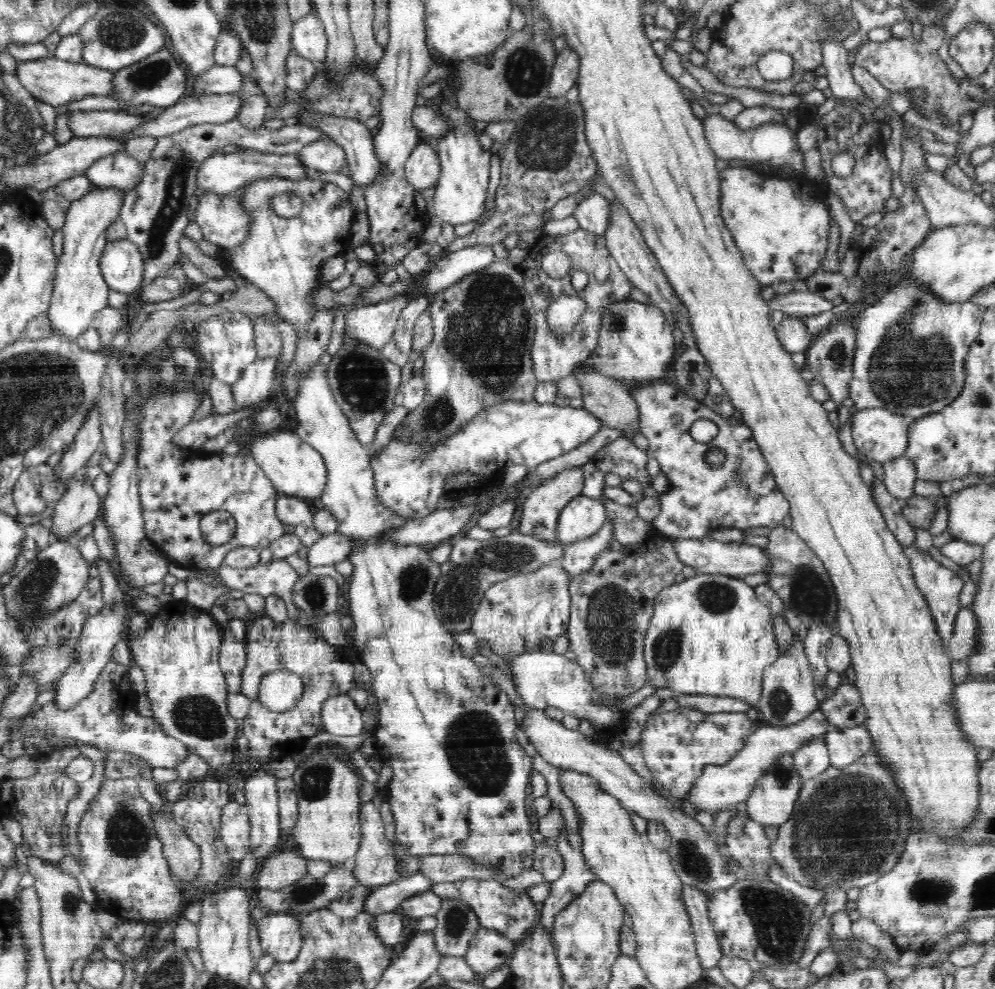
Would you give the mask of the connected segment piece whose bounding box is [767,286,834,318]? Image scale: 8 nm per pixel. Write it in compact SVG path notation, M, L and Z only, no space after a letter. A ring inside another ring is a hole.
M800 286L787 294L776 294L772 300L767 301L767 305L772 310L779 310L787 316L799 318L828 312L834 308L831 300Z

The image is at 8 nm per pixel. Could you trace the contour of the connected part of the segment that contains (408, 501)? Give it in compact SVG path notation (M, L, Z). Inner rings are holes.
M506 400L492 408L482 410L476 414L462 430L452 434L450 438L436 442L436 444L414 444L397 440L395 435L388 445L377 456L370 456L370 467L374 471L374 486L380 503L390 511L394 511L406 520L427 517L436 510L438 499L446 494L445 482L462 471L474 473L480 480L491 479L499 472L499 468L506 468L510 464L524 464L529 469L543 462L551 461L569 450L590 440L602 428L602 421L595 414L588 412L585 407L573 408L556 406L554 403L514 402Z

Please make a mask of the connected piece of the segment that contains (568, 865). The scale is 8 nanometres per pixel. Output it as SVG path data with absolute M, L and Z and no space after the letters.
M564 830L554 840L554 845L564 858L565 865L558 880L548 883L550 892L543 902L540 923L546 927L548 933L553 930L555 916L564 910L590 882L597 880L596 875L587 868L581 849L572 848L567 836Z

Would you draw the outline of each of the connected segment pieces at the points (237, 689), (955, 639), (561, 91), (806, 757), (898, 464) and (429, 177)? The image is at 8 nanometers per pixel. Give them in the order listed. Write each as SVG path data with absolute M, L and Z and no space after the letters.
M228 629L222 634L219 650L219 666L224 673L228 691L240 694L242 688L243 670L247 663L246 642L240 642Z
M961 608L947 644L952 660L964 661L968 656L972 656L976 652L978 634L979 625L973 608Z
M562 49L556 58L549 85L550 98L565 97L577 84L580 73L580 55L574 49Z
M816 736L790 755L791 765L801 776L801 783L822 774L829 767L829 752L824 736Z
M906 456L882 463L885 487L898 500L915 495L914 485L917 481L917 470L914 463Z
M424 139L414 148L405 162L404 170L408 182L418 191L426 190L438 182L441 164L428 140Z

